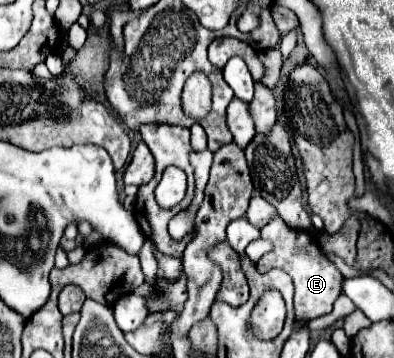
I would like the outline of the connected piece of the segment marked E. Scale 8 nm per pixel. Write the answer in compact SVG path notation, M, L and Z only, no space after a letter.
M275 216L271 224L261 228L261 238L271 240L275 248L259 260L259 272L267 272L269 268L281 268L293 278L293 282L295 282L295 314L299 314L299 318L317 318L317 316L329 314L333 310L333 302L341 294L341 286L343 286L345 278L337 270L337 266L319 252L313 238L309 234L305 234L305 246L303 246L301 232L289 228L279 216Z

